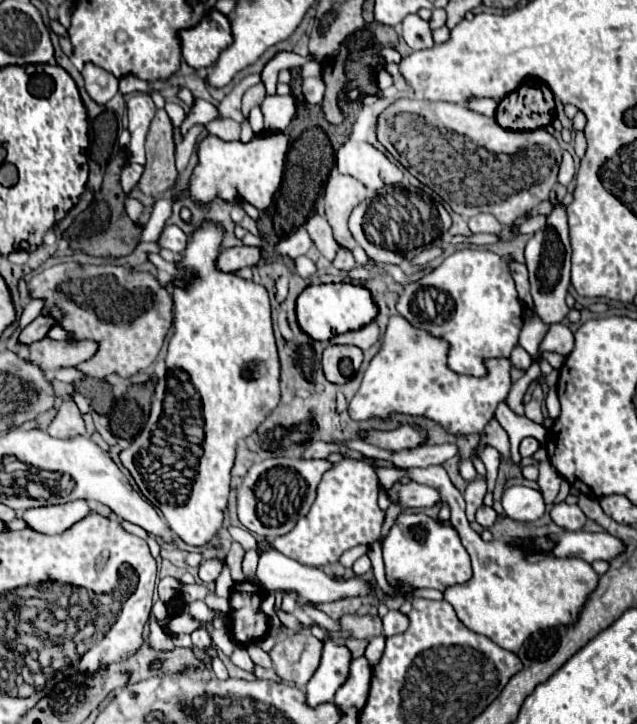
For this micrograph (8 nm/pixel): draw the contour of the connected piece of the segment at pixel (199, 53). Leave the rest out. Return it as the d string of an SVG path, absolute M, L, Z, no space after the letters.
M209 10L205 18L197 24L197 28L181 30L179 40L185 62L191 68L199 70L213 66L221 50L231 44L233 36L227 16L223 16L219 10Z

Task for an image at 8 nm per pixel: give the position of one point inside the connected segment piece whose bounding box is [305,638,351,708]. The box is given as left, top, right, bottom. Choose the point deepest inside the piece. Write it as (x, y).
(332, 672)

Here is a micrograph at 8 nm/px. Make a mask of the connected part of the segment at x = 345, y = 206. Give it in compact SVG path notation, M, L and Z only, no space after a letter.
M333 170L325 182L323 200L325 200L325 218L333 228L337 244L347 250L353 250L357 242L353 240L347 228L347 218L351 210L365 200L365 186L357 178Z

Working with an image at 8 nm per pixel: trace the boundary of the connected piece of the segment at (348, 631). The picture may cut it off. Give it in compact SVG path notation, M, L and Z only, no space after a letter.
M345 614L337 620L341 624L341 630L349 638L367 638L383 634L383 624L379 616L359 616L359 614Z

